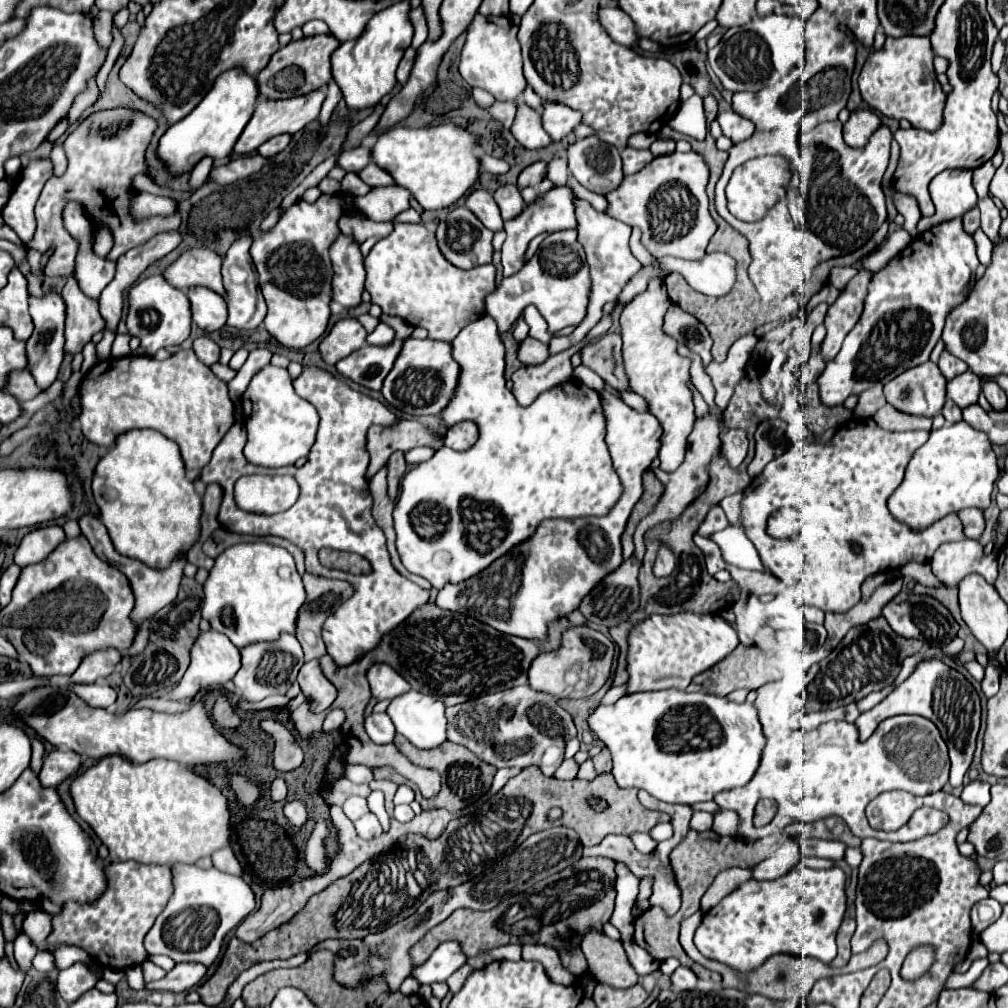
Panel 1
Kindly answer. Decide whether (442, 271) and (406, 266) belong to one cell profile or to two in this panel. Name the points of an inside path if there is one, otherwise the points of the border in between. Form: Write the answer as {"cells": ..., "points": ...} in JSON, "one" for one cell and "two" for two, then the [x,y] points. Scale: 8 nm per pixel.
{"cells":"one","points":[[439,270],[417,255]]}

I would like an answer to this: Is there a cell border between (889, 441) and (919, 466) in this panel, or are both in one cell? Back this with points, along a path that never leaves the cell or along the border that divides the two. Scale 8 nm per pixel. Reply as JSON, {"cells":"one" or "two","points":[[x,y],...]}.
{"cells":"two","points":[[930,431],[928,441],[914,452],[906,468],[904,481],[888,500],[887,505],[893,514]]}

